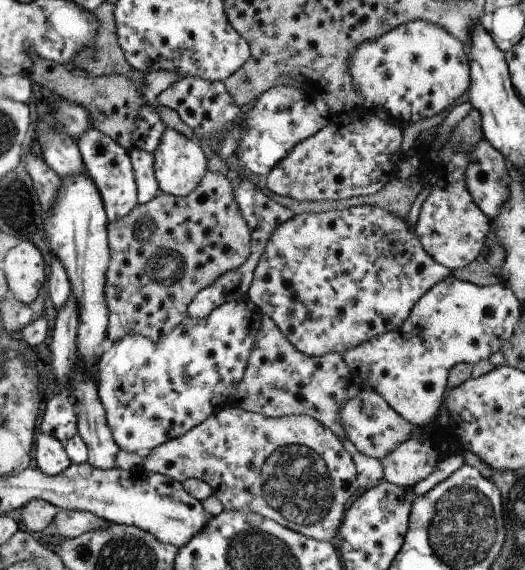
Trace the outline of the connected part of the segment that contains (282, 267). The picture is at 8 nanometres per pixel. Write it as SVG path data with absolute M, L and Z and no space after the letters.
M359 205L344 209L336 209L320 213L303 213L293 215L288 221L281 223L271 233L264 251L253 269L251 282L247 291L249 300L264 316L268 316L280 330L280 333L299 351L307 356L321 356L325 353L341 353L357 343L362 343L375 335L398 327L408 317L410 308L417 299L435 283L451 275L449 269L437 264L428 252L424 251L415 234L415 226L406 224L406 218L394 216L383 208L371 205Z

